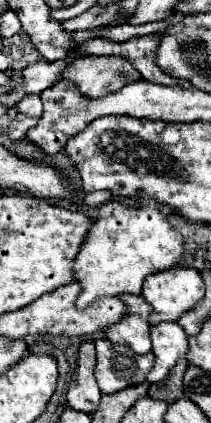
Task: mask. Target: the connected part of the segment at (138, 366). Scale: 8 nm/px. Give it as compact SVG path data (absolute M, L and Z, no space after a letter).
M96 340L94 344L96 344L96 358L98 358L98 362L96 362L96 382L98 382L98 386L104 394L114 394L114 392L120 392L128 386L146 382L146 374L154 366L154 354L152 352L146 354L146 356L138 356L128 346L114 346L108 340Z

